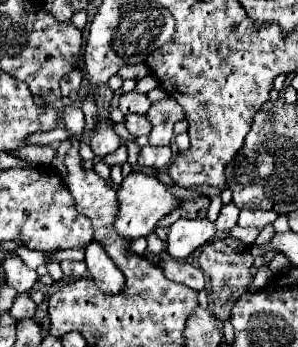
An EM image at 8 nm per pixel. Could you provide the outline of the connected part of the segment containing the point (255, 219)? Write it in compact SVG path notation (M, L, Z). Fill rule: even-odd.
M241 211L237 224L241 227L255 227L255 229L263 231L263 227L273 223L277 217L279 217L279 213L275 213L275 211Z

